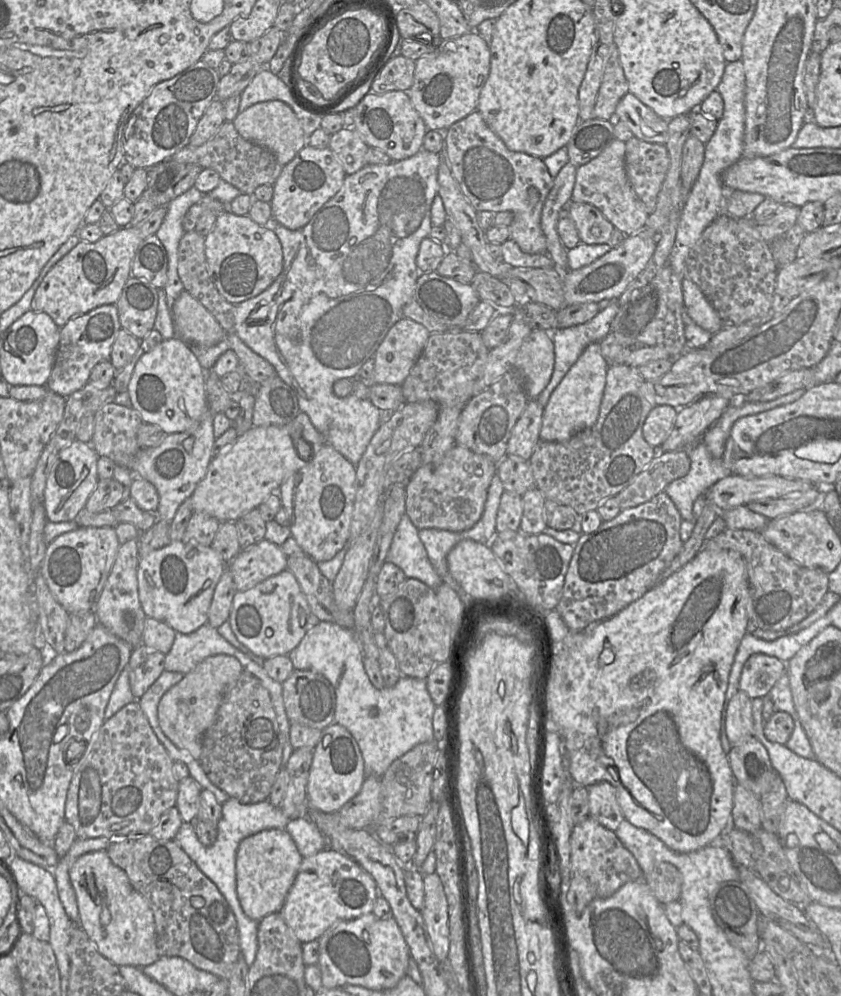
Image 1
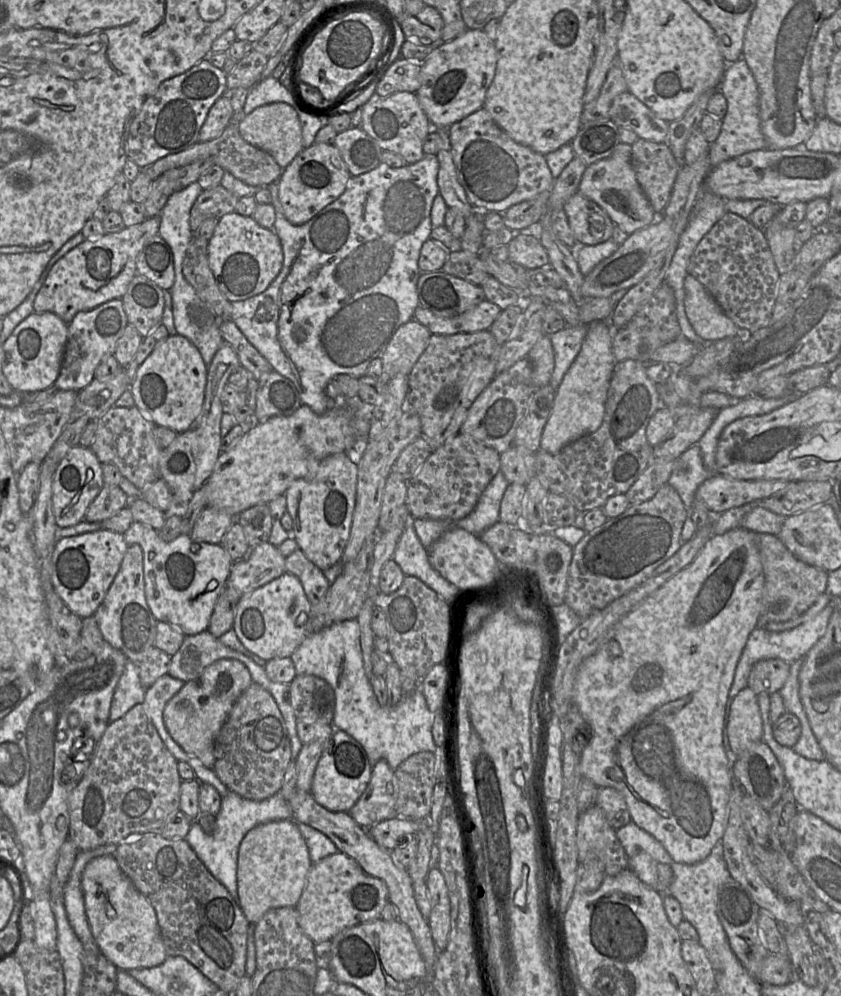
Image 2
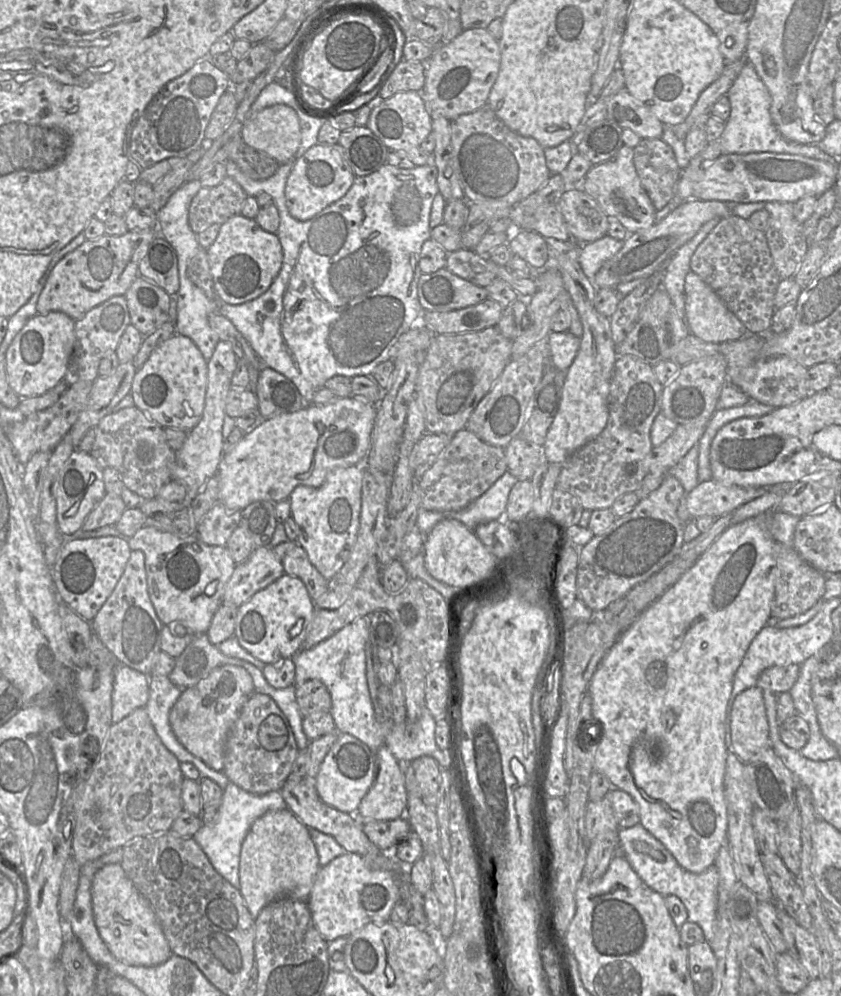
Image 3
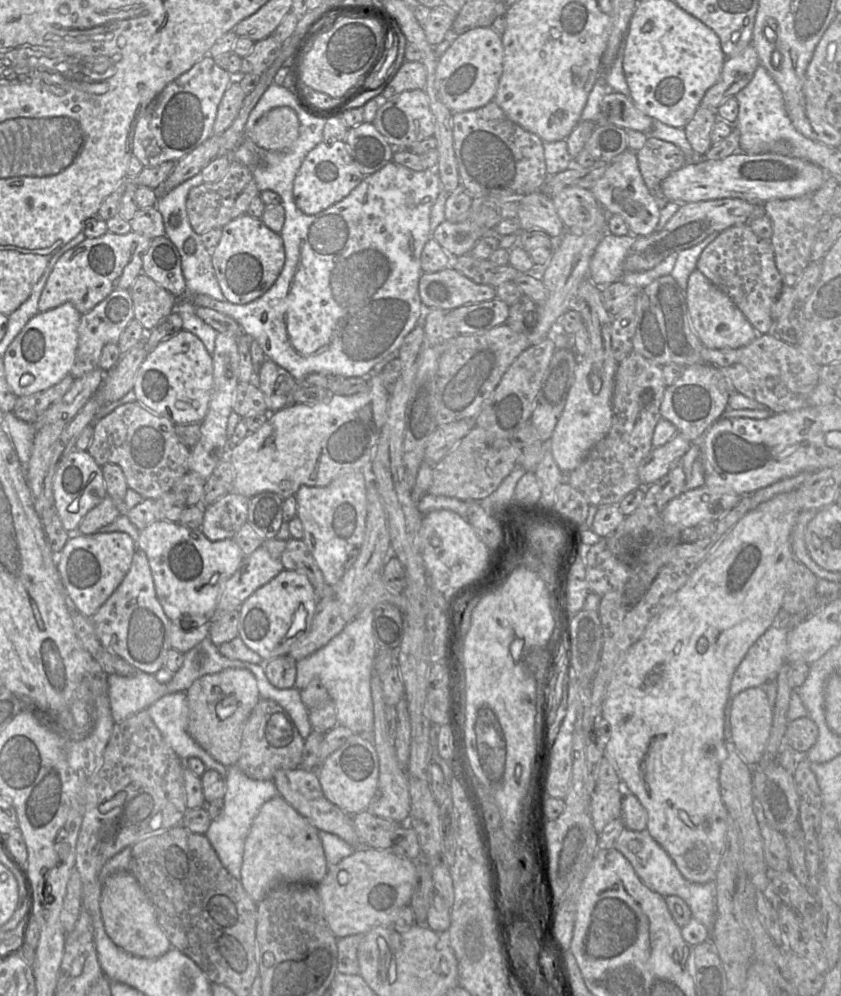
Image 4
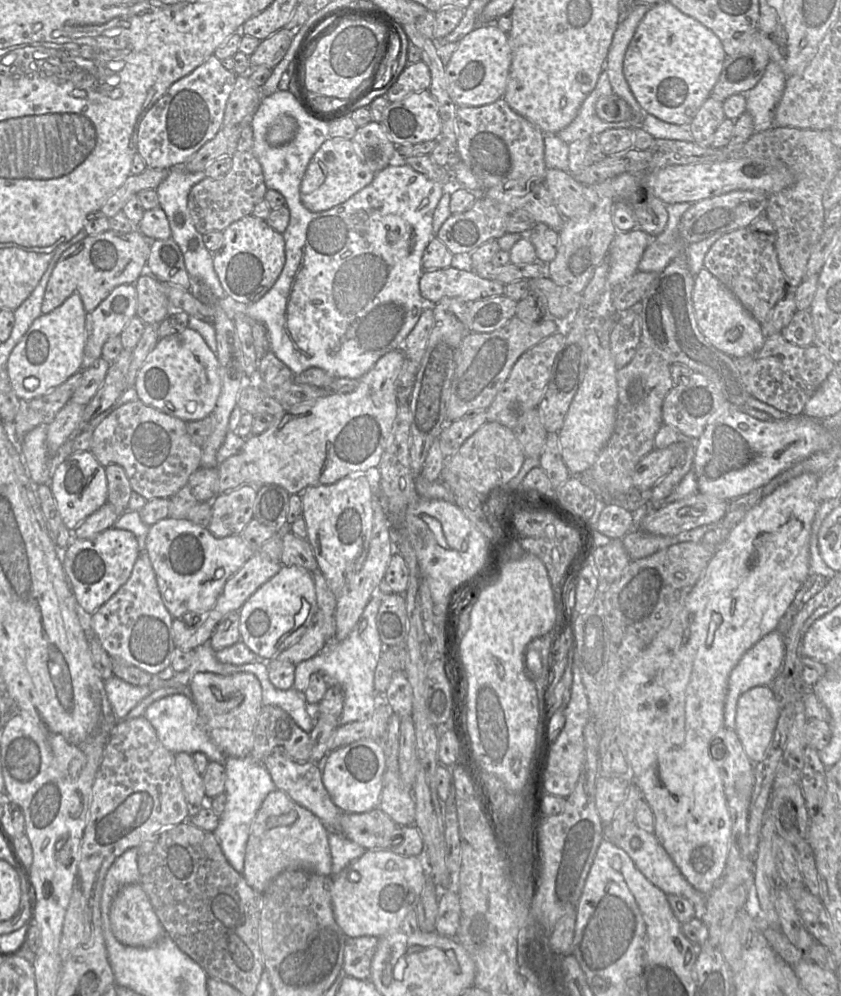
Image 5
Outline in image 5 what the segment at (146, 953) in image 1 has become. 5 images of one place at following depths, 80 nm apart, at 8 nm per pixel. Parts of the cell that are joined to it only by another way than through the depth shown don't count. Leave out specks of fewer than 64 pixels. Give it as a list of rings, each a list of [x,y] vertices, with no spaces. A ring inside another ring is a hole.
[[[127,884],[110,907],[110,923],[116,939],[131,947],[152,947],[168,935],[139,884]]]

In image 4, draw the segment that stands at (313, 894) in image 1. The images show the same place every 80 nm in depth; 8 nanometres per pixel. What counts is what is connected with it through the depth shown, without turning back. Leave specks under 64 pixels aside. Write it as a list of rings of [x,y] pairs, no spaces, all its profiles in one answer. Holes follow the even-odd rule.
[[[357,847],[348,857],[328,868],[325,877],[316,885],[324,918],[337,937],[366,934],[375,926],[392,926],[398,912],[409,905],[414,888],[416,862],[396,855],[390,848]]]

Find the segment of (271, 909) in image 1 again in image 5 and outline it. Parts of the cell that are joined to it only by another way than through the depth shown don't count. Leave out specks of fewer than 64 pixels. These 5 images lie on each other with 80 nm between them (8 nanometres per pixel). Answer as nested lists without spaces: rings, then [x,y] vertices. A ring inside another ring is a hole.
[[[276,789],[264,799],[248,838],[244,871],[247,884],[263,894],[280,873],[304,869],[324,876],[332,875],[332,859],[328,828],[308,809],[294,802],[285,792]]]

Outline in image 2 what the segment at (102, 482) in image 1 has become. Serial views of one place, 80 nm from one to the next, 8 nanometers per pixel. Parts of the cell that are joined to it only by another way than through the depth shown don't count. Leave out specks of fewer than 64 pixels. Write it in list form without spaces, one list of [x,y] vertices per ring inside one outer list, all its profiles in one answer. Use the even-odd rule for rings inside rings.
[[[104,485],[88,507],[84,520],[88,523],[101,523],[114,516],[129,503],[129,498],[119,486]]]

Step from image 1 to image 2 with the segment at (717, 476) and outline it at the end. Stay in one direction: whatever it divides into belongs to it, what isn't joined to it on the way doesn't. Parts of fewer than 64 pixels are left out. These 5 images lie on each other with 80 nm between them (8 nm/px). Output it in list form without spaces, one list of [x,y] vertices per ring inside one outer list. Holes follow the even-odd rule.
[[[698,444],[691,446],[675,462],[668,483],[682,499],[688,516],[694,507],[698,487],[713,474],[703,465],[701,449]]]

